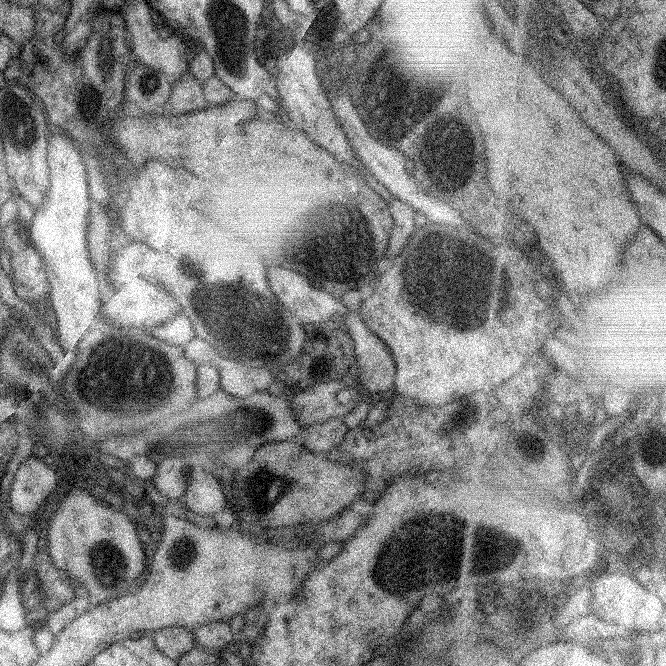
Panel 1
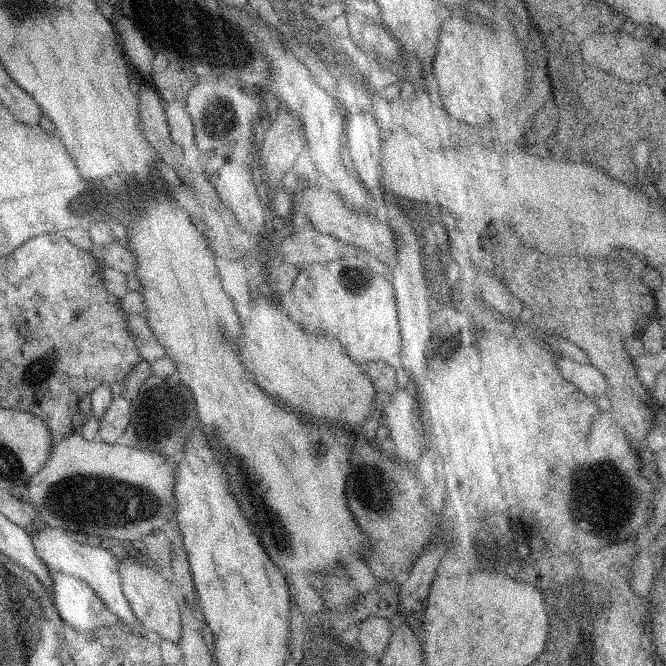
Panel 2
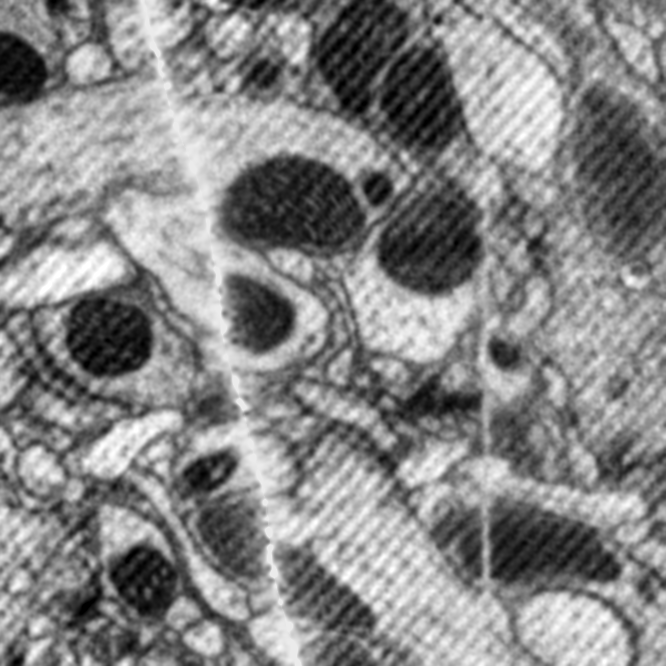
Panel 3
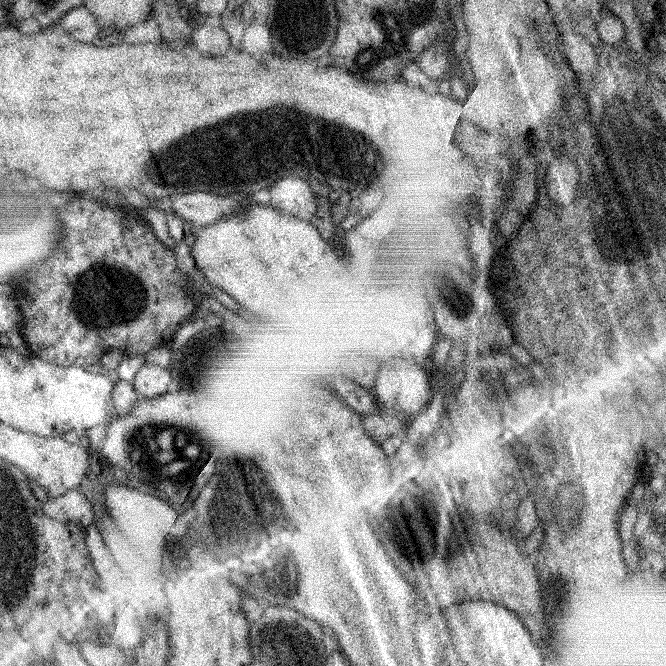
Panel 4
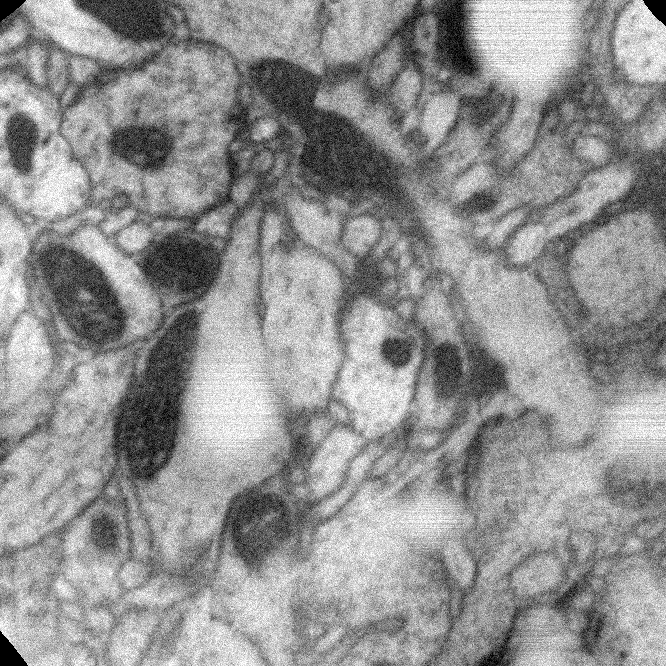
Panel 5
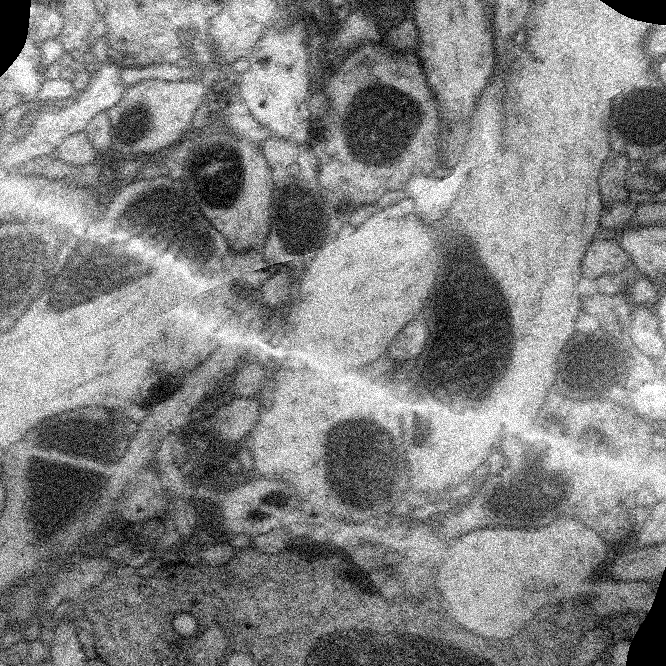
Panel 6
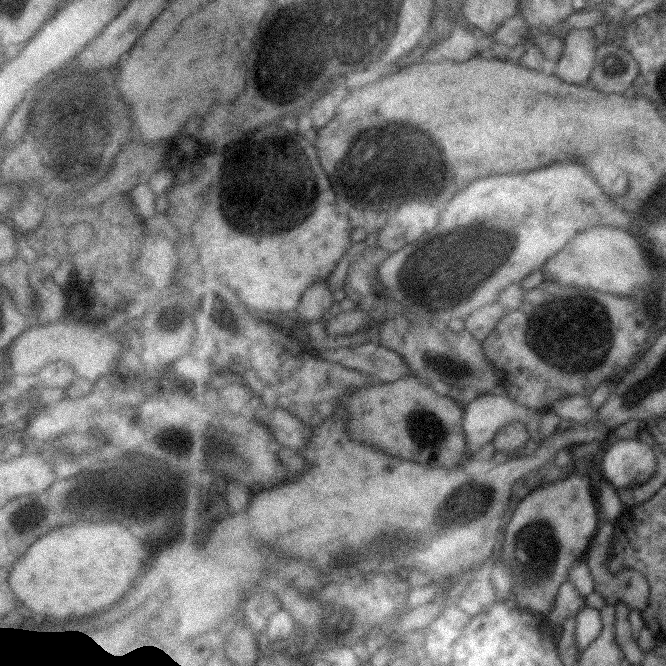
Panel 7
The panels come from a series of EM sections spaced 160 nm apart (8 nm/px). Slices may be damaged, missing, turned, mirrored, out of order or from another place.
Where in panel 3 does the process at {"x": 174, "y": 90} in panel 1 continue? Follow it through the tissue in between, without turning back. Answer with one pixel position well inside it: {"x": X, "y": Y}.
{"x": 130, "y": 28}

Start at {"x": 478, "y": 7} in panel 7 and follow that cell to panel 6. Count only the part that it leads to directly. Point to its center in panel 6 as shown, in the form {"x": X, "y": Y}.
{"x": 645, "y": 329}

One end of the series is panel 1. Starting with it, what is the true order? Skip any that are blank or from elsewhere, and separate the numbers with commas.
1, 7, 3, 6, 4, 5, 2

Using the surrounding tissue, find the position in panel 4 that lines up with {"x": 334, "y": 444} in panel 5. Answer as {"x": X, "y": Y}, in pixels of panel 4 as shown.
{"x": 395, "y": 393}

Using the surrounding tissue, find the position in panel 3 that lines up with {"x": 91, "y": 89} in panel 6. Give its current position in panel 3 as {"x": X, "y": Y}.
{"x": 135, "y": 632}

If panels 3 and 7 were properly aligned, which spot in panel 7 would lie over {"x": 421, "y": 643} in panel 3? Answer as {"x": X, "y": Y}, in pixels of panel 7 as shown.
{"x": 249, "y": 591}

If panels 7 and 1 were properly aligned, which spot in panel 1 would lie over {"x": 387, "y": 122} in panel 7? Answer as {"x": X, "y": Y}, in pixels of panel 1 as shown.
{"x": 338, "y": 197}

